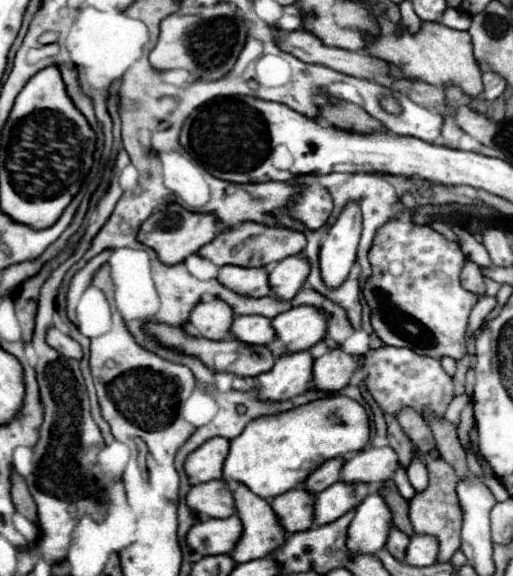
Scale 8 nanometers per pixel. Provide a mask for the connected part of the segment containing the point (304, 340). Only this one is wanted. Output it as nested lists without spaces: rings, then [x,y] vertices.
[[[297,305],[277,317],[273,317],[273,327],[277,331],[277,341],[285,343],[287,351],[311,349],[327,335],[329,315],[313,305]]]

